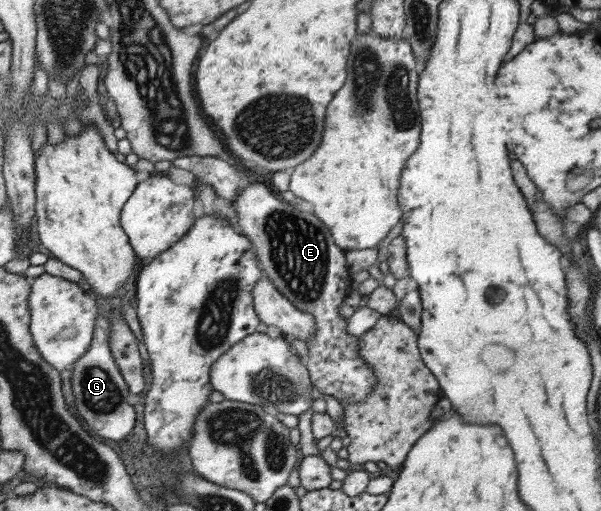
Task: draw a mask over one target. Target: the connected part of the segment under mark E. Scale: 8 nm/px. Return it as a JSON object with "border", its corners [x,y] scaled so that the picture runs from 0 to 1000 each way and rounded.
{"border":[[[413,358],[386,391],[384,403],[396,423],[394,436],[403,458],[419,476],[429,519],[438,536],[456,556],[456,564],[469,573],[496,607],[521,618],[524,648],[509,665],[511,693],[502,703],[514,732],[516,751],[534,775],[552,775],[559,787],[602,787],[619,767],[626,742],[619,722],[596,699],[594,659],[582,658],[577,648],[577,622],[562,616],[562,599],[582,568],[582,534],[574,515],[574,491],[556,477],[549,452],[519,417],[501,415],[486,405],[486,397],[471,393],[453,382],[436,358]]]}

